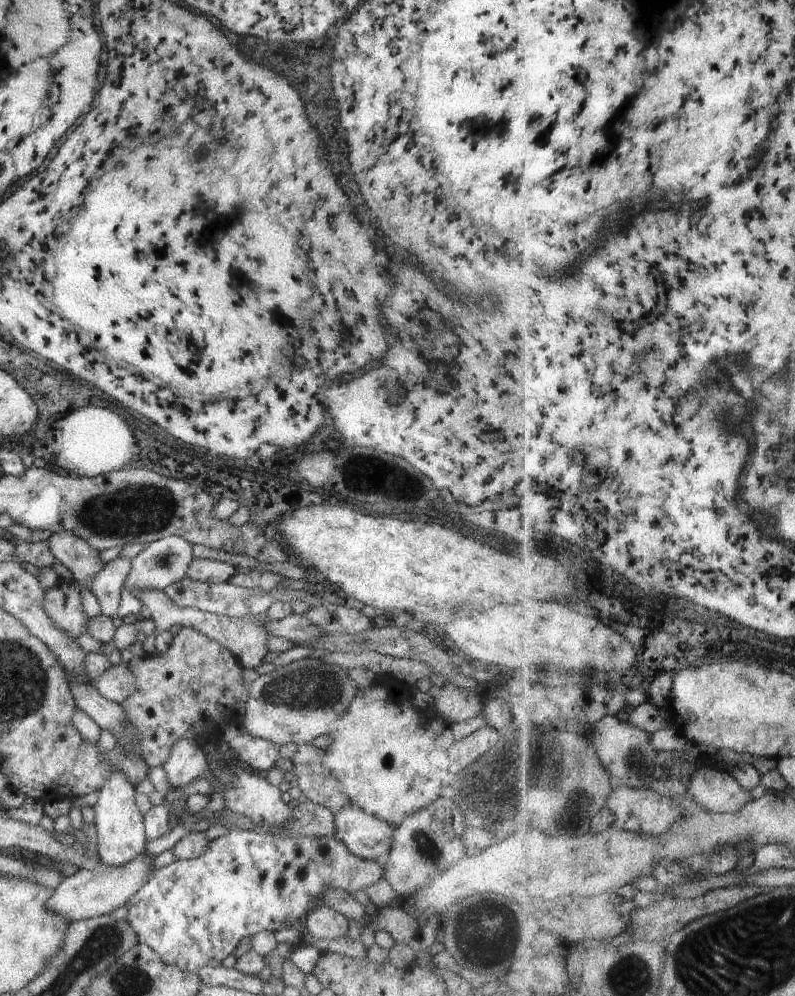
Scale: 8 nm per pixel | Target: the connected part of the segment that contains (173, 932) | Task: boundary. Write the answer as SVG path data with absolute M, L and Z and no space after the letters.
M259 829L247 830L229 830L228 834L224 838L218 838L218 840L210 841L208 848L204 850L204 854L200 858L190 859L176 859L175 862L162 867L156 868L146 884L126 902L125 906L128 908L127 920L128 924L132 926L132 930L136 932L136 938L138 938L138 943L144 943L150 950L154 950L158 956L160 956L160 962L164 964L170 964L170 966L176 966L184 972L198 972L200 968L205 966L218 966L227 957L232 955L238 942L246 936L253 937L262 931L270 930L272 932L282 929L284 922L294 922L294 920L300 920L303 922L305 914L310 910L311 907L316 906L316 904L321 903L320 898L324 896L326 890L332 890L332 888L338 888L338 890L343 890L348 894L352 895L357 891L365 891L368 886L376 884L378 880L384 880L384 868L382 868L382 863L374 862L372 860L364 860L364 858L358 858L354 856L352 852L338 841L334 837L309 837L309 836L297 836L288 837L286 834L276 834L272 832L263 832Z

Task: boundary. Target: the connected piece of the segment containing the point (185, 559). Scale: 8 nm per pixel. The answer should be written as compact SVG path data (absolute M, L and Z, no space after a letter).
M170 535L147 544L147 547L138 555L131 558L132 570L126 578L125 588L131 592L134 590L146 590L154 588L164 590L174 582L187 576L187 570L192 562L192 545L184 538Z

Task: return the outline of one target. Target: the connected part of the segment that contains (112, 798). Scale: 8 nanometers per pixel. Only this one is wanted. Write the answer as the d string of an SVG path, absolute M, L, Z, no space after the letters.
M110 768L106 784L99 790L98 801L93 806L98 856L101 862L106 862L108 866L124 866L145 852L147 836L143 816L136 802L136 791L122 772Z

